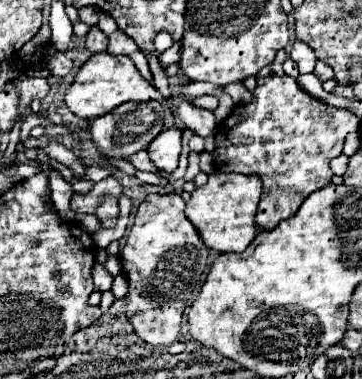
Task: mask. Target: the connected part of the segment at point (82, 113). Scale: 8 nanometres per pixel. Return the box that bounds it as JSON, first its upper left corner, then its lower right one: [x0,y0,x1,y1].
[65,51,171,119]

